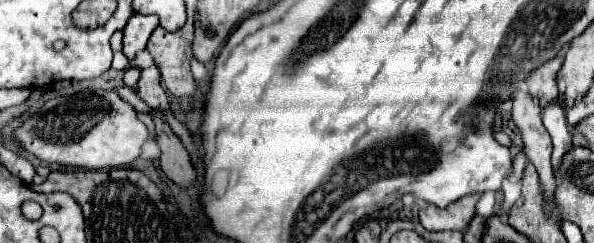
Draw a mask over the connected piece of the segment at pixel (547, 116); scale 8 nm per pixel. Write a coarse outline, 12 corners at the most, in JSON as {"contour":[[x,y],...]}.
{"contour":[[558,102],[542,112],[554,144],[552,168],[572,148],[566,112]]}

